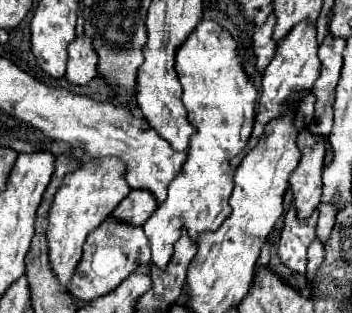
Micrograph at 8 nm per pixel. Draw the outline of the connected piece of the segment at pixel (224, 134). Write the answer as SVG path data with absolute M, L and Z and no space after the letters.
M202 19L196 29L190 33L186 43L176 51L176 73L182 85L182 103L188 111L188 121L196 129L196 133L190 137L190 145L186 149L186 163L182 165L180 173L172 179L168 185L168 197L158 209L152 213L152 217L142 225L146 237L150 239L152 247L152 263L158 267L166 267L166 263L172 257L172 245L180 237L180 229L188 229L190 237L196 241L198 233L202 231L214 231L218 229L224 219L230 215L228 197L234 187L234 169L230 169L230 159L240 155L250 139L252 125L254 125L254 109L256 109L256 87L248 81L238 55L236 55L236 43L230 37L228 31L224 31L218 23Z

